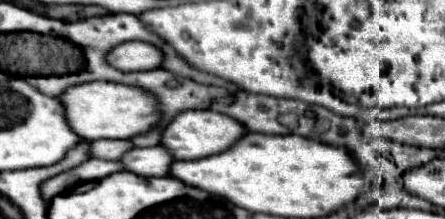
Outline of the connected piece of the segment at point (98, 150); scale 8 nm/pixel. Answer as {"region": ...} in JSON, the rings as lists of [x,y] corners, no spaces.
{"region":[[[95,140],[89,144],[89,152],[93,158],[101,160],[117,160],[125,150],[131,150],[133,144],[129,140]]]}

